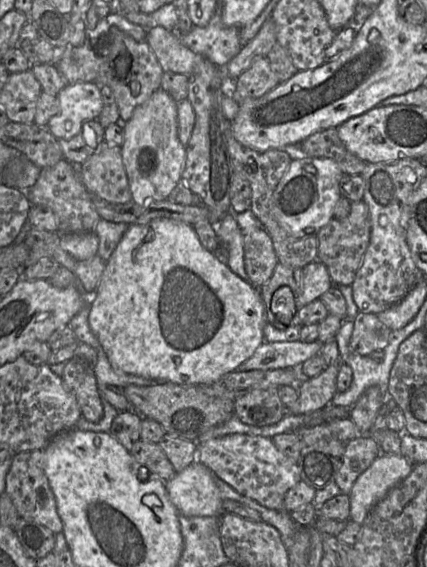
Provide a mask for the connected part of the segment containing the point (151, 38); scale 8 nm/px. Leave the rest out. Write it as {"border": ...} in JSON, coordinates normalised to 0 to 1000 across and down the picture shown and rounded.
{"border":[[[363,44],[344,53],[342,74],[363,93],[384,127],[461,131],[475,123],[475,113],[492,106],[426,78],[424,67],[426,62]]]}

